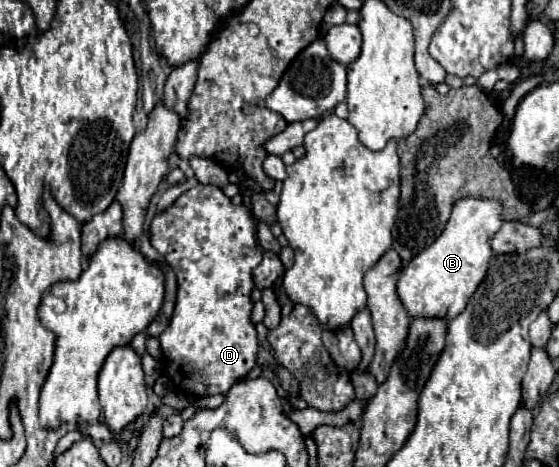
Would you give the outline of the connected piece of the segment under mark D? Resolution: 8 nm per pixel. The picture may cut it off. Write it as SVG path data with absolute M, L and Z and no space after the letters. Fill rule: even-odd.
M196 185L182 193L172 207L156 215L150 223L150 243L166 259L178 279L178 299L168 329L158 337L160 349L166 357L164 375L168 381L192 395L226 395L226 391L246 377L256 365L258 339L256 327L250 321L252 313L252 269L262 261L262 247L256 241L256 223L246 205L232 205L232 201L214 185Z

